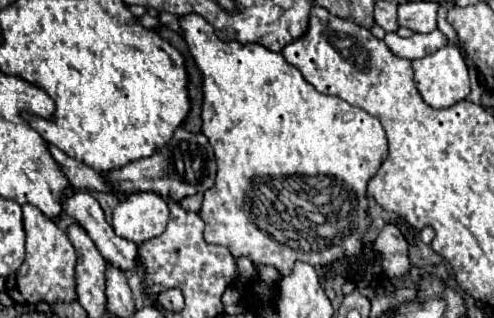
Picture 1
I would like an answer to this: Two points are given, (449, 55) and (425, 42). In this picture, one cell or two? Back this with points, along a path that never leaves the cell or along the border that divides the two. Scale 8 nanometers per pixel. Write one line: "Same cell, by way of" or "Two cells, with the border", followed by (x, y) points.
Two cells, with the border (412, 60), (422, 59), (423, 57), (430, 55), (431, 53), (436, 53), (439, 49), (445, 47), (445, 45), (448, 45), (448, 42)

